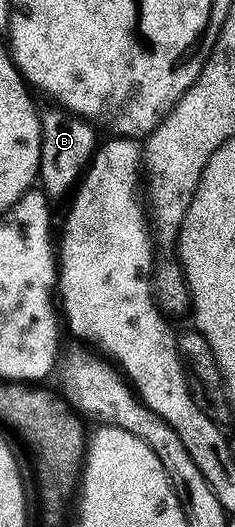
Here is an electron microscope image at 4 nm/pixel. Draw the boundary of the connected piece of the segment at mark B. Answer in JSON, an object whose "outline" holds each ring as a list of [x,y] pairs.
{"outline":[[[47,106],[51,108],[38,109],[39,133],[41,134],[41,150],[39,151],[38,183],[48,197],[63,196],[74,189],[86,173],[92,156],[95,154],[97,139],[95,140],[96,125],[88,124],[86,120],[74,116],[65,108]]]}

